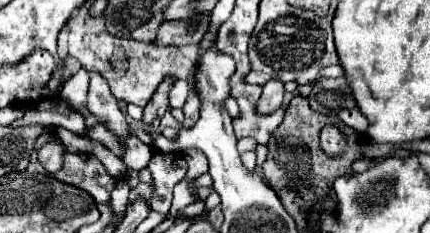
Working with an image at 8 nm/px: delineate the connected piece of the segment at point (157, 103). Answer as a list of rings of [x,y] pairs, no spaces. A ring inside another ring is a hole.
[[[165,80],[165,82],[157,88],[157,92],[155,92],[155,96],[149,100],[149,104],[145,106],[145,114],[143,114],[143,120],[141,120],[141,122],[143,122],[147,128],[151,128],[153,122],[159,118],[159,114],[165,114],[165,110],[169,108],[169,100],[167,100],[169,88],[171,88],[171,80]]]

